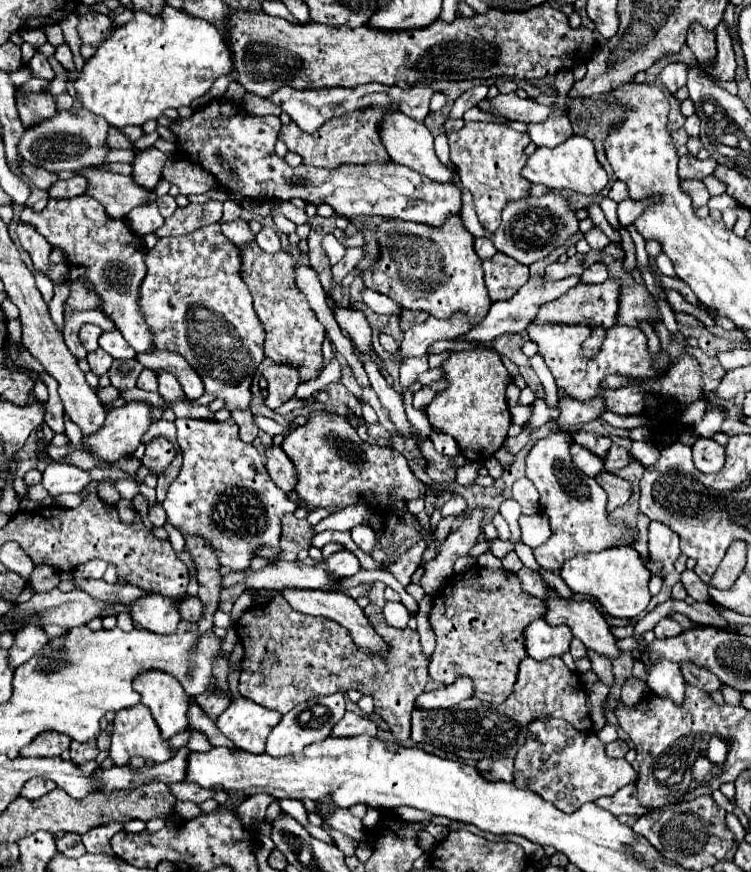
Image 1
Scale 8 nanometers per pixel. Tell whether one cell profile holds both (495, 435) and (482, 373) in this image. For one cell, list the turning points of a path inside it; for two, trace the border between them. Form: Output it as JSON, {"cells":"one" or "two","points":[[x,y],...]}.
{"cells":"one","points":[[482,405]]}

